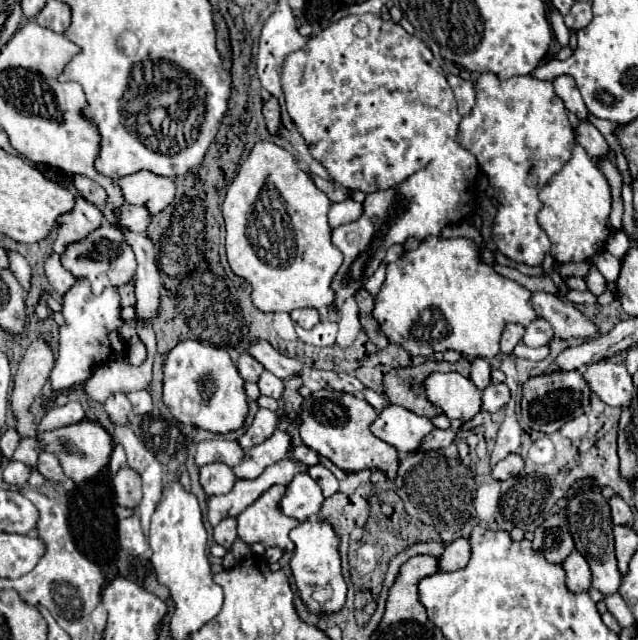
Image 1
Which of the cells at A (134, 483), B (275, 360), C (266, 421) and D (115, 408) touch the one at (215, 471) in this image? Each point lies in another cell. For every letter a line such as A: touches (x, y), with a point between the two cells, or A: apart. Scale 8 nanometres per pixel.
A: apart
B: apart
C: apart
D: apart

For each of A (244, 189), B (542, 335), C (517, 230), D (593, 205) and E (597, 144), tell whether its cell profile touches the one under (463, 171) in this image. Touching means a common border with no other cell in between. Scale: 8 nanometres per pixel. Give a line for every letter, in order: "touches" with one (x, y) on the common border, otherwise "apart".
A: touches (340, 265)
B: apart
C: touches (467, 148)
D: apart
E: apart

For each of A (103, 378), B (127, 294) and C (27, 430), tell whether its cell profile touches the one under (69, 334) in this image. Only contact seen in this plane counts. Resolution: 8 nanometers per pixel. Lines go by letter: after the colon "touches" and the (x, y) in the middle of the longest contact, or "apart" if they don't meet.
A: touches (97, 367)
B: touches (119, 298)
C: touches (53, 364)

